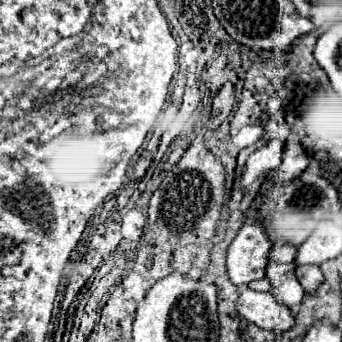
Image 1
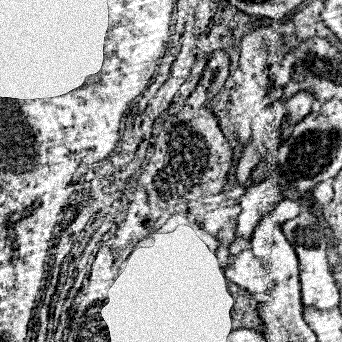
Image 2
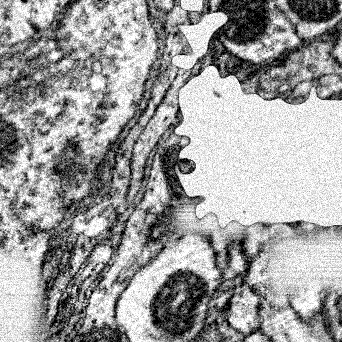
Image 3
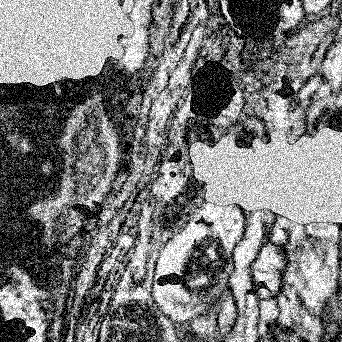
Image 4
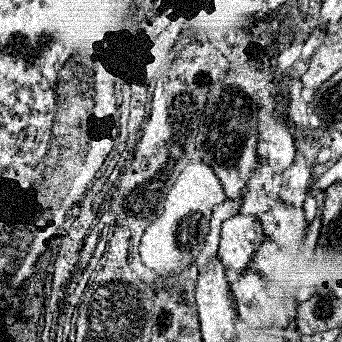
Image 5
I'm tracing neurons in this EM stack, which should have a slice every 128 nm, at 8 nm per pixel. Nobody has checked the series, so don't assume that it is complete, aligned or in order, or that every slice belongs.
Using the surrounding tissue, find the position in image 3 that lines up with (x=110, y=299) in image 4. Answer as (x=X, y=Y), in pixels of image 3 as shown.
(x=82, y=312)

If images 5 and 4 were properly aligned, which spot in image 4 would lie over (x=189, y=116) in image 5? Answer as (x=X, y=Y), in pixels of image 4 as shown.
(x=207, y=134)

